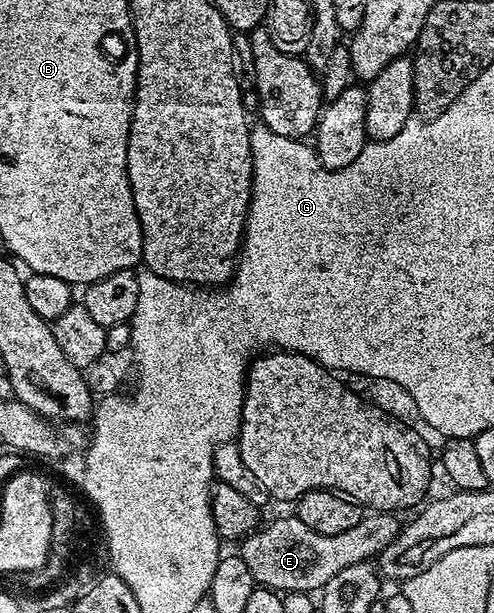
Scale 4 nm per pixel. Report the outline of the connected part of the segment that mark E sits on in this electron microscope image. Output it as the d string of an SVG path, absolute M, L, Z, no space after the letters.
M367 513L361 521L357 521L357 525L353 525L353 529L345 529L345 533L326 535L313 532L299 518L288 515L252 531L242 540L239 554L258 586L280 593L313 593L322 590L331 578L341 573L341 569L378 557L399 536L401 523L395 518L391 513Z

